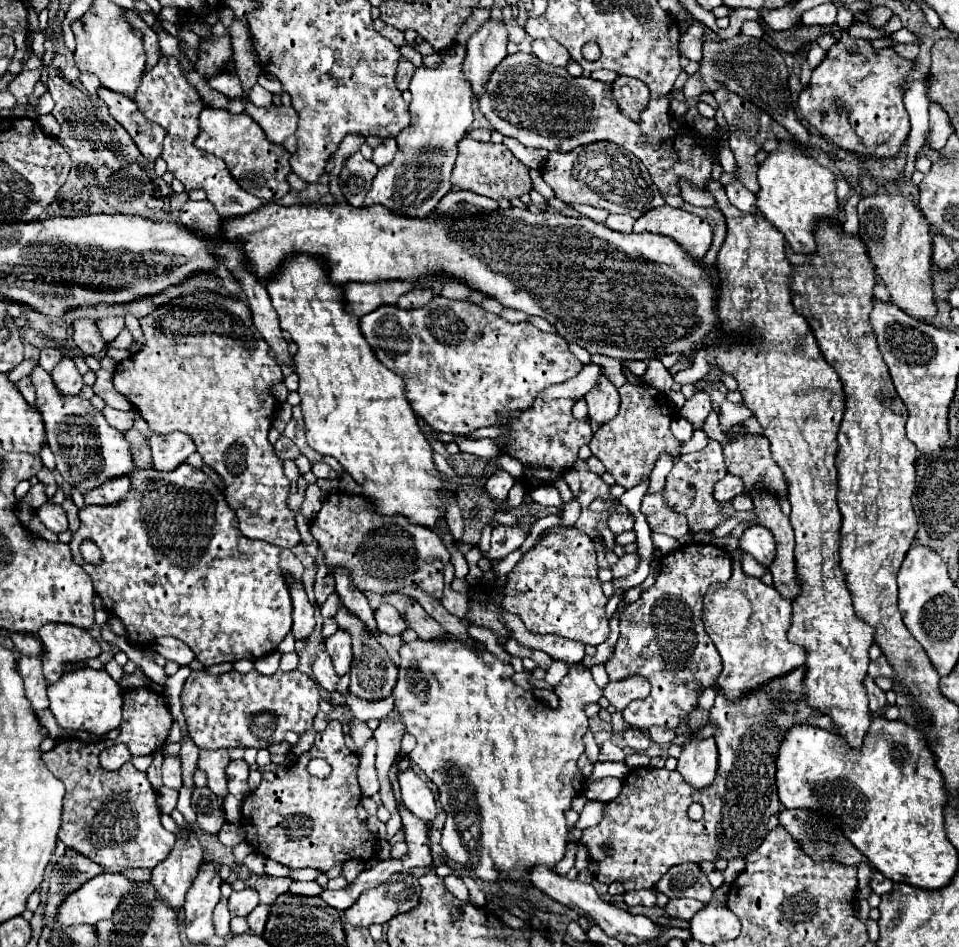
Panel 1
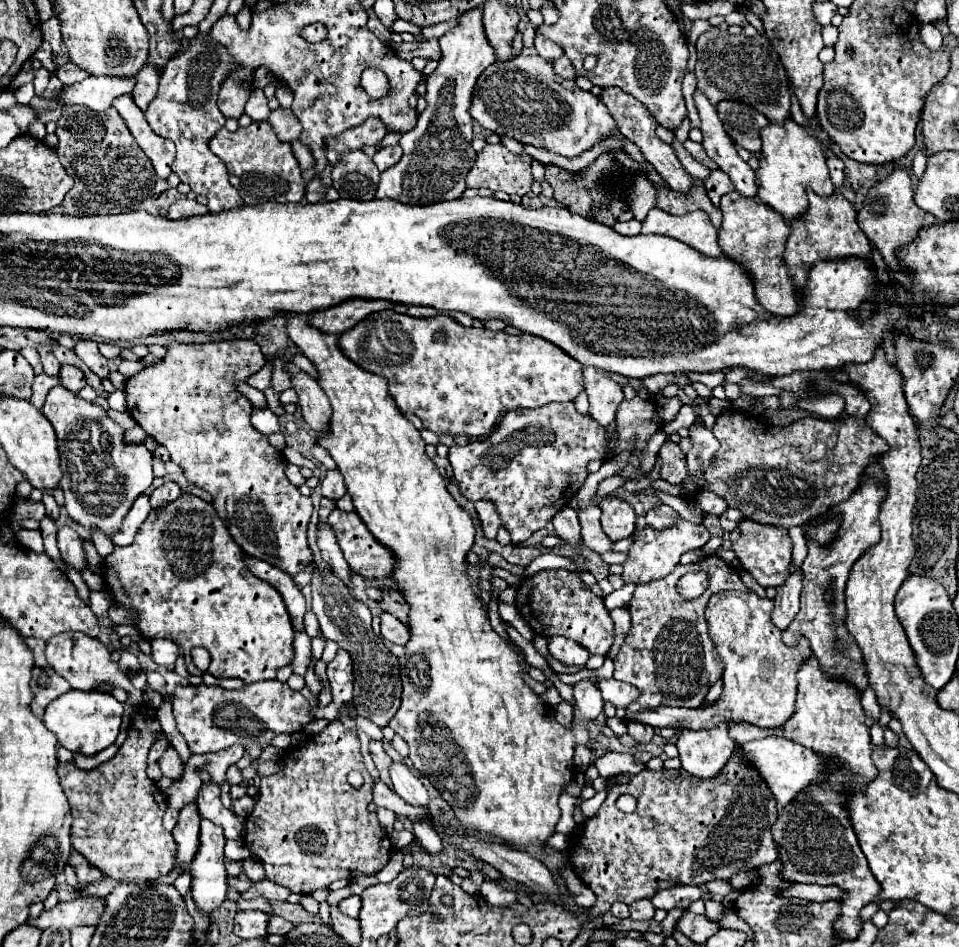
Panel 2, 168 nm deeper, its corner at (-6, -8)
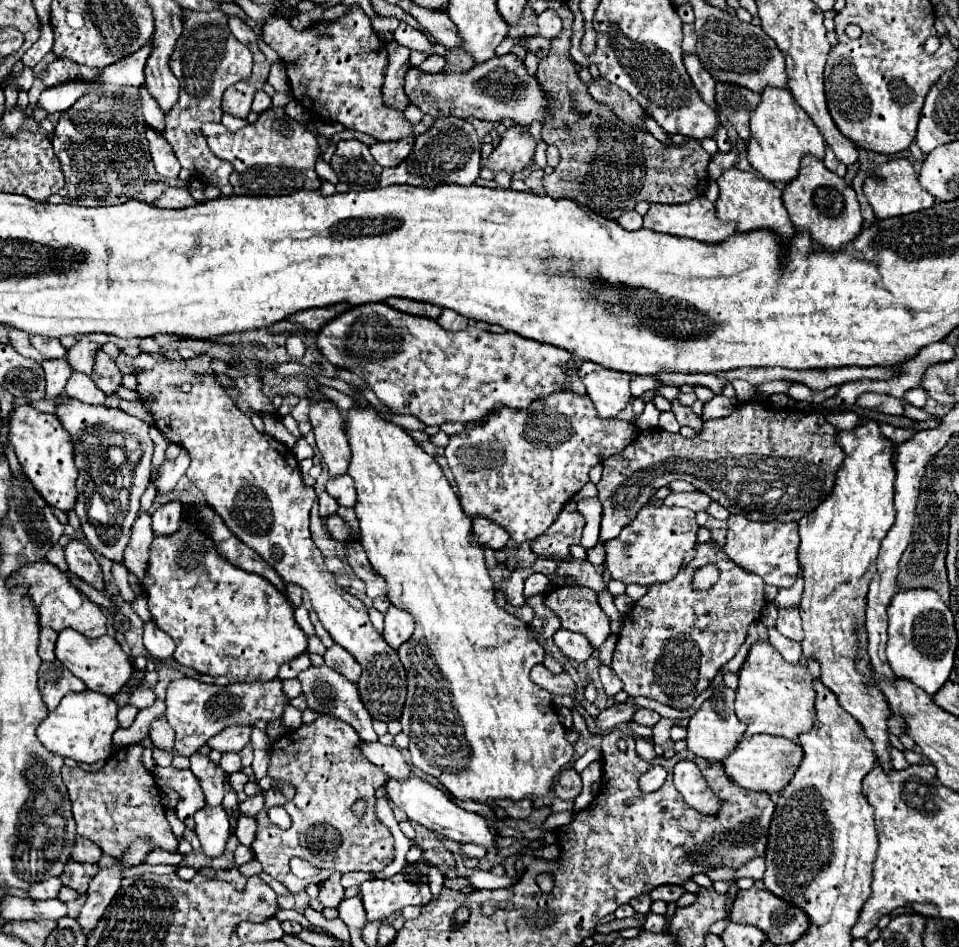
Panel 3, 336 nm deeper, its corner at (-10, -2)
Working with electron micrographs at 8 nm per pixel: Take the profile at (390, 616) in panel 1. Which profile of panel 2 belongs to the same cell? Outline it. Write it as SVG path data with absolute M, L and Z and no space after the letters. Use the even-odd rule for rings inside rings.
M381 613L381 635L399 645L405 645L409 641L407 625L403 625L397 617L391 617L389 613Z

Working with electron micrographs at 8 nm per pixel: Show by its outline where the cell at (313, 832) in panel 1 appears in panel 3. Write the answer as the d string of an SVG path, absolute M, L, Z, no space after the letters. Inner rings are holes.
M319 717L309 725L285 733L271 747L269 777L273 781L285 781L295 787L295 797L285 799L285 795L271 787L265 791L265 809L281 805L291 815L291 829L283 831L267 819L263 809L257 819L257 835L251 845L255 857L261 861L263 871L283 883L291 893L303 891L307 885L305 879L291 875L289 859L301 857L319 867L333 867L341 873L347 871L383 871L395 855L391 831L377 819L375 813L375 789L383 785L385 773L379 771L373 763L363 759L359 751L359 735L349 723L343 723L335 717ZM357 799L367 801L367 811L363 819L353 817L351 805Z

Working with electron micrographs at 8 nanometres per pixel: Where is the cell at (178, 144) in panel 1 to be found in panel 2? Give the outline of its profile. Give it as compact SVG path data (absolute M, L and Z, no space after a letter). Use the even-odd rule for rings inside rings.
M197 35L189 41L189 47L179 51L165 67L159 83L159 93L145 111L151 129L167 137L177 147L177 157L173 163L173 173L179 175L181 183L187 183L195 195L205 195L209 199L207 207L211 213L227 211L243 205L237 189L231 187L227 179L227 167L217 155L209 151L207 141L225 125L225 117L217 107L217 93L223 81L237 71L239 63L233 55L209 35Z

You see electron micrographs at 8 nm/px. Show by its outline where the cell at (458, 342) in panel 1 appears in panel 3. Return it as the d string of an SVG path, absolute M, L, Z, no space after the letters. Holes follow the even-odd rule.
M367 303L353 307L339 315L335 321L327 323L317 335L317 347L335 365L357 373L365 379L367 387L375 391L381 403L385 403L393 413L415 415L425 425L443 423L481 423L499 405L523 409L535 399L559 393L567 383L567 363L575 363L573 355L559 351L557 347L523 339L515 333L491 333L477 327L467 327L463 331L443 331L435 319L407 315L395 311L387 303Z

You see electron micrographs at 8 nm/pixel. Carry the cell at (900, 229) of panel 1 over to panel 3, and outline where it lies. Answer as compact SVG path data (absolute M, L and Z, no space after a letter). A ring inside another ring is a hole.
M893 159L891 163L883 163L873 169L873 173L863 183L863 193L869 201L869 205L875 211L875 219L883 221L889 217L901 217L909 213L917 213L923 209L929 209L935 205L935 199L927 195L925 189L921 189L917 181L917 173L913 171L913 165L907 159Z

